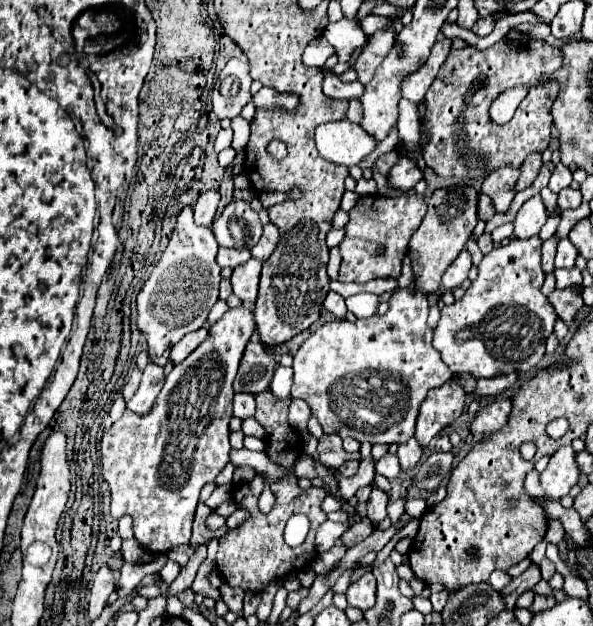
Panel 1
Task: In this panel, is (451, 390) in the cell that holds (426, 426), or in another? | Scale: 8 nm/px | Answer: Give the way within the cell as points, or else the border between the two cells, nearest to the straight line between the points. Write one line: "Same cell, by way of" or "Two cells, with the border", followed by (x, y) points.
Same cell, by way of (431, 413)

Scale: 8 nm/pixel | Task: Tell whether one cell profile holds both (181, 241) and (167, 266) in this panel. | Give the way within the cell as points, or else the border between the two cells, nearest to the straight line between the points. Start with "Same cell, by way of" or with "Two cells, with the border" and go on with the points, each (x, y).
Same cell, by way of (178, 256)

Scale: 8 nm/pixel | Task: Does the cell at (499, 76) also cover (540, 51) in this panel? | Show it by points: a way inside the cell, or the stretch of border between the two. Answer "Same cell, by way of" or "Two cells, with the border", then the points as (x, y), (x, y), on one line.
Same cell, by way of (521, 66)

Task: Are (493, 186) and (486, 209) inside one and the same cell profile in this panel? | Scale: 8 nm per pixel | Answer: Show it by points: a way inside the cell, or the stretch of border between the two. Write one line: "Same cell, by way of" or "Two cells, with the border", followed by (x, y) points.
Two cells, with the border (481, 193), (486, 194), (487, 196), (490, 196), (493, 199), (493, 204), (496, 208), (496, 213)

